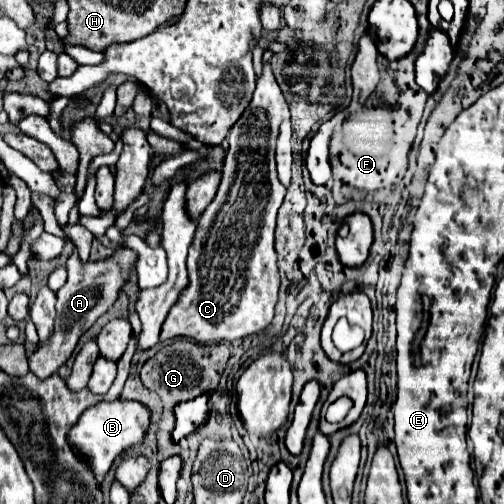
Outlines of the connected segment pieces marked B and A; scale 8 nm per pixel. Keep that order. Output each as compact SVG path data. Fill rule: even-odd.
M122 398L114 402L100 400L80 416L80 420L72 428L72 434L68 434L68 440L72 448L76 448L76 452L80 452L86 460L92 460L96 476L104 478L104 474L110 470L110 466L122 452L144 440L146 430L150 426L150 418L152 418L150 408L138 400L122 400Z
M116 248L110 258L96 260L96 262L82 262L78 254L72 254L66 262L68 270L68 282L58 290L56 300L56 324L54 324L54 336L48 344L40 344L36 352L30 356L30 372L34 372L38 378L48 378L52 372L56 372L72 354L74 346L78 344L78 338L84 330L88 330L98 316L102 316L120 296L122 288L128 284L130 274L136 266L138 252L130 248Z

